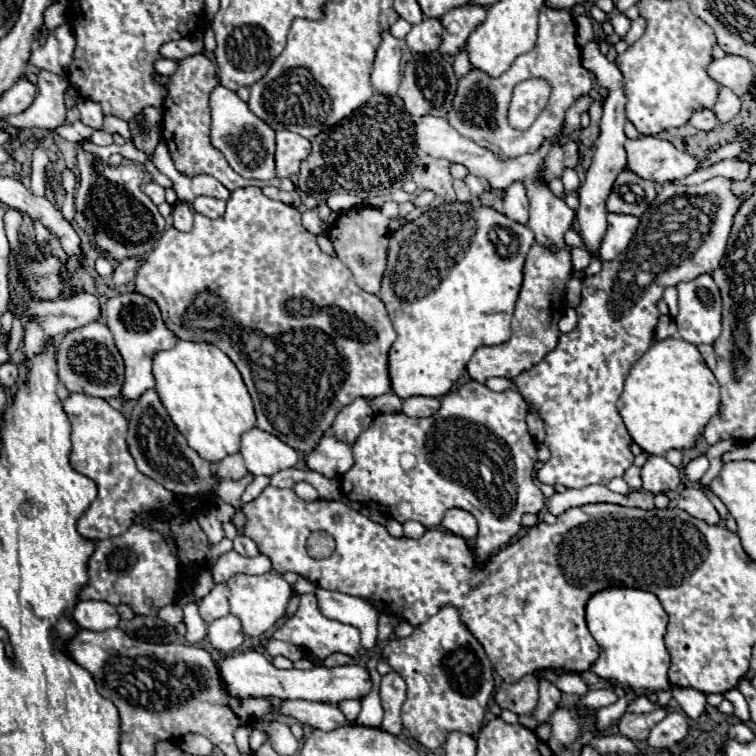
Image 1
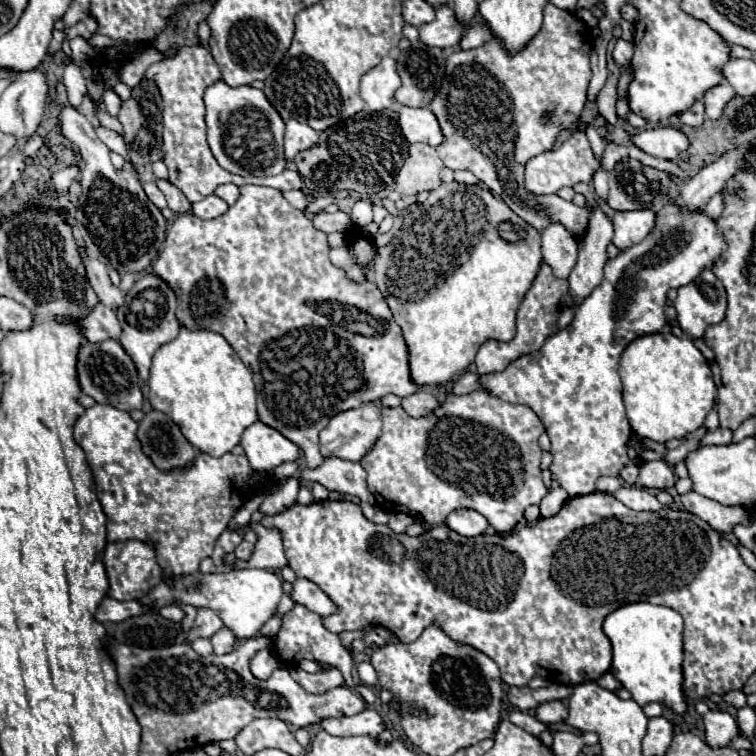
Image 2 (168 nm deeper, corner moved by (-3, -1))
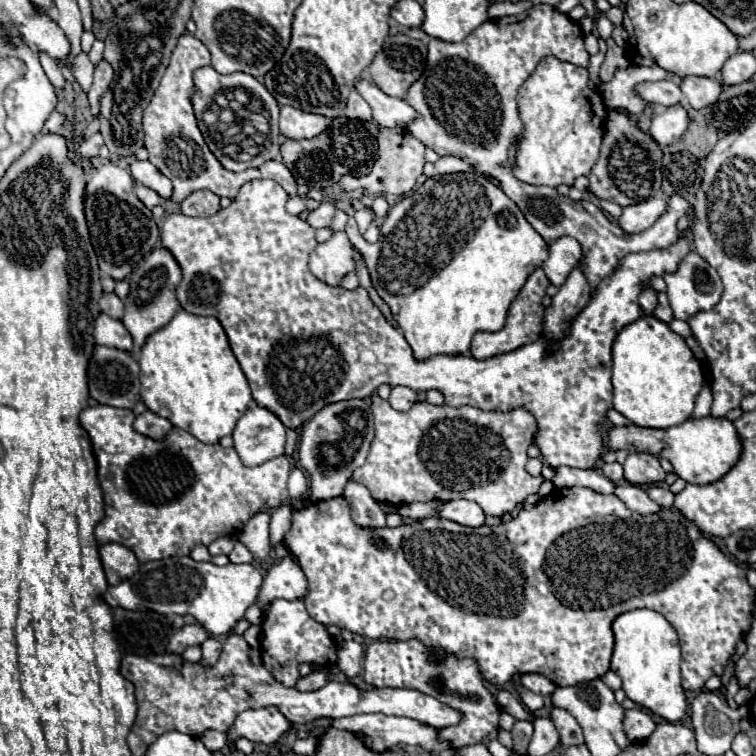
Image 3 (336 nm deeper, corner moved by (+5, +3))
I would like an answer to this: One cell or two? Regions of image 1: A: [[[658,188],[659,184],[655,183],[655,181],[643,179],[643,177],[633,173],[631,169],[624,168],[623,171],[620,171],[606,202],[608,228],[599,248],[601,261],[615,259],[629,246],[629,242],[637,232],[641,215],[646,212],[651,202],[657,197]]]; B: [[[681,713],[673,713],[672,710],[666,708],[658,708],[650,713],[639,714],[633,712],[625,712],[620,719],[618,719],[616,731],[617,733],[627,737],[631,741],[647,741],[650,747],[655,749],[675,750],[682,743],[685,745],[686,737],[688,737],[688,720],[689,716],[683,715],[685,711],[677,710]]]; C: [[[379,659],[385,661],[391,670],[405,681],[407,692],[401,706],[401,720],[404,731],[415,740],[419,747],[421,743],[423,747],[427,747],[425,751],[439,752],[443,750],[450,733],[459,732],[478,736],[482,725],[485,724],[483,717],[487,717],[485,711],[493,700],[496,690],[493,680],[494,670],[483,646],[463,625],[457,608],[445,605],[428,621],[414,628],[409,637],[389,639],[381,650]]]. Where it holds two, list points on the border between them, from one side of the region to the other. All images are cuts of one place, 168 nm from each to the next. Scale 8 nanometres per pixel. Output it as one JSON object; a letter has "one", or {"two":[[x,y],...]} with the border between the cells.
{"A":{"two":[[608,212],[635,214],[639,218]]},"B":{"two":[[669,710],[650,729],[646,740]]},"C":"one"}

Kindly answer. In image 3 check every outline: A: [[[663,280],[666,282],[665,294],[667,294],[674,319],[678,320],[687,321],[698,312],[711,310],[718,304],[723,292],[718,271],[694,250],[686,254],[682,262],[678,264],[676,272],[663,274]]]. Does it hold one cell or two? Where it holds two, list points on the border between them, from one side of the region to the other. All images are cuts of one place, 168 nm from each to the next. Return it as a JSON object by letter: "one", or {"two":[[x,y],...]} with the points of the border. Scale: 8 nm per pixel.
{"A":"one"}

